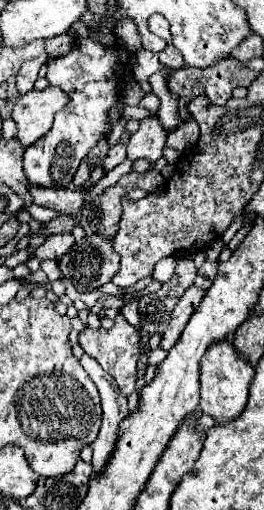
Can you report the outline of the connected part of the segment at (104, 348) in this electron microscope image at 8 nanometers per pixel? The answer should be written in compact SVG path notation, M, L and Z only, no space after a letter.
M119 312L119 316L115 318L115 326L111 330L99 328L99 330L91 330L87 328L85 332L81 332L79 336L79 344L83 346L83 350L95 358L99 362L99 366L111 374L111 378L117 382L119 390L123 396L129 396L135 390L135 382L137 382L137 360L141 356L141 344L139 344L139 330L135 326L131 326L123 314Z

